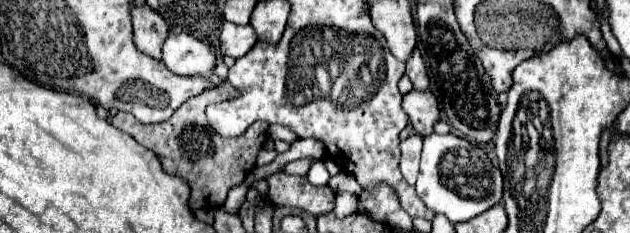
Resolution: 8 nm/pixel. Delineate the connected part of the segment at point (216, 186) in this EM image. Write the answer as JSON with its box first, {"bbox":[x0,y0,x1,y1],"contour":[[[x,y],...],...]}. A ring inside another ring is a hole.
{"bbox":[113,81,267,211],"contour":[[[229,81],[215,85],[213,89],[205,89],[201,95],[191,97],[185,101],[167,121],[155,123],[155,125],[141,125],[133,115],[119,111],[113,117],[113,125],[131,137],[135,137],[141,145],[151,149],[157,159],[161,161],[163,169],[171,175],[177,175],[185,179],[191,187],[191,197],[189,197],[189,207],[191,211],[197,211],[201,207],[219,207],[225,203],[227,193],[245,181],[249,171],[255,167],[255,157],[259,149],[263,147],[267,139],[267,123],[265,121],[255,121],[243,135],[235,139],[225,139],[213,133],[213,129],[207,125],[205,119],[205,107],[209,103],[225,101],[233,97],[233,85]]]}

